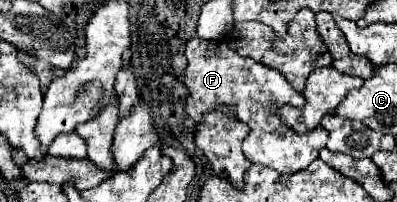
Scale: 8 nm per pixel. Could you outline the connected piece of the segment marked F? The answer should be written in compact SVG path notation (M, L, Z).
M193 36L187 42L185 56L189 62L185 70L185 84L191 92L185 110L195 122L203 122L203 116L207 112L213 112L219 104L233 106L237 118L241 122L247 122L250 127L250 132L242 143L245 156L253 164L275 168L281 174L303 170L319 158L319 150L325 148L327 142L327 132L323 130L323 126L317 126L307 134L299 134L293 128L287 128L279 120L279 116L275 116L275 110L283 104L305 106L305 96L297 92L281 72L251 58L239 56L233 46L221 40L203 40Z

